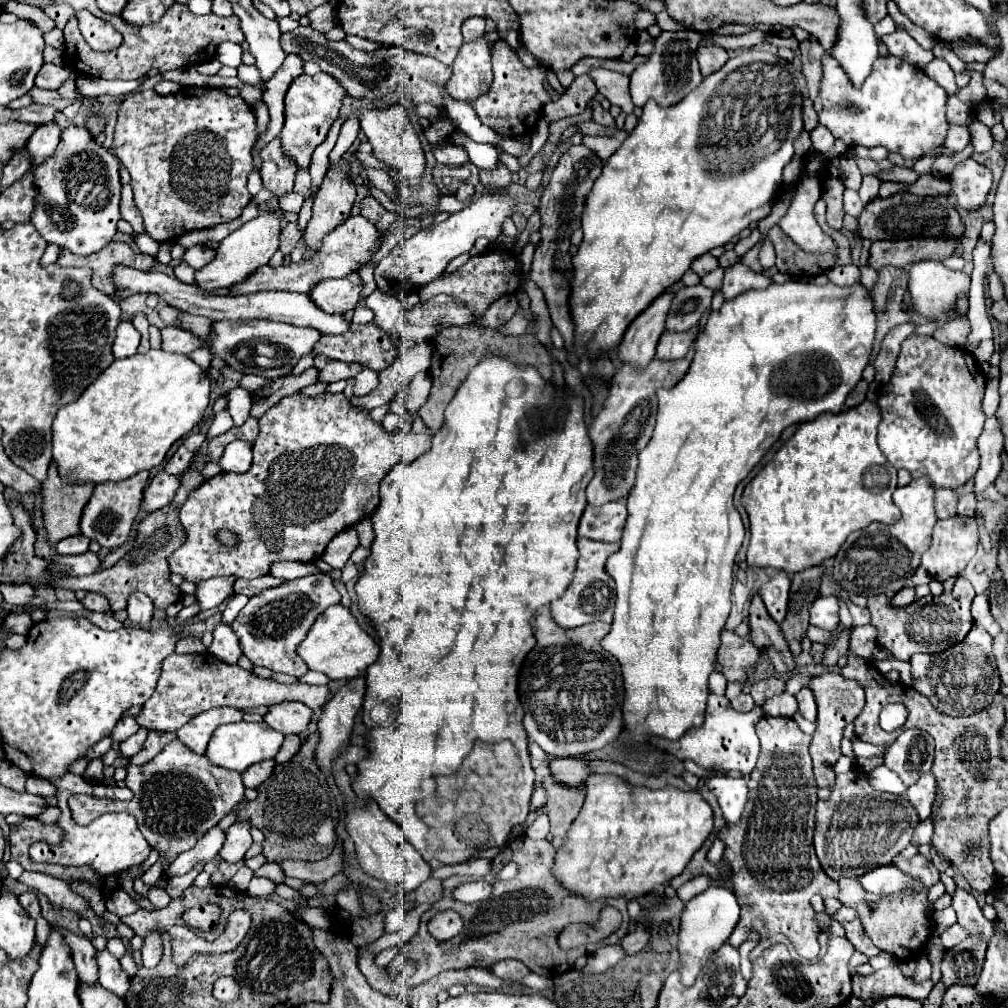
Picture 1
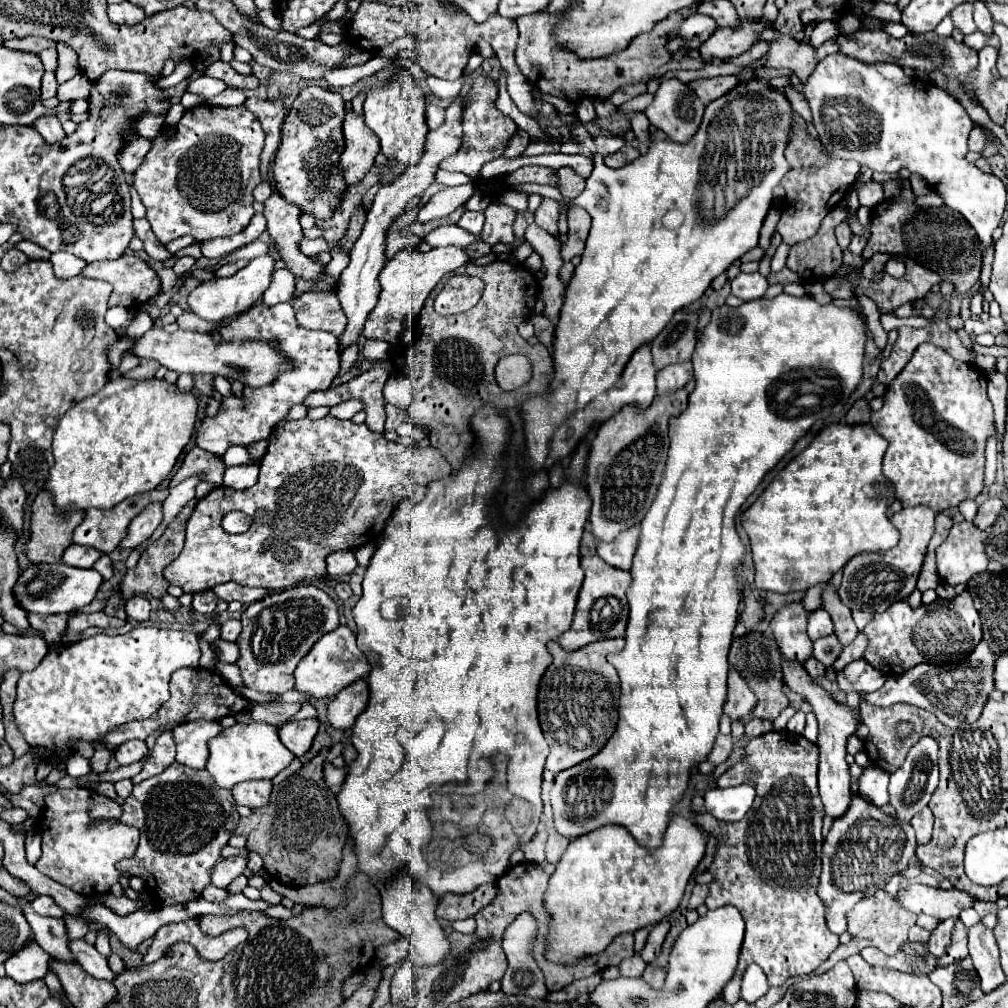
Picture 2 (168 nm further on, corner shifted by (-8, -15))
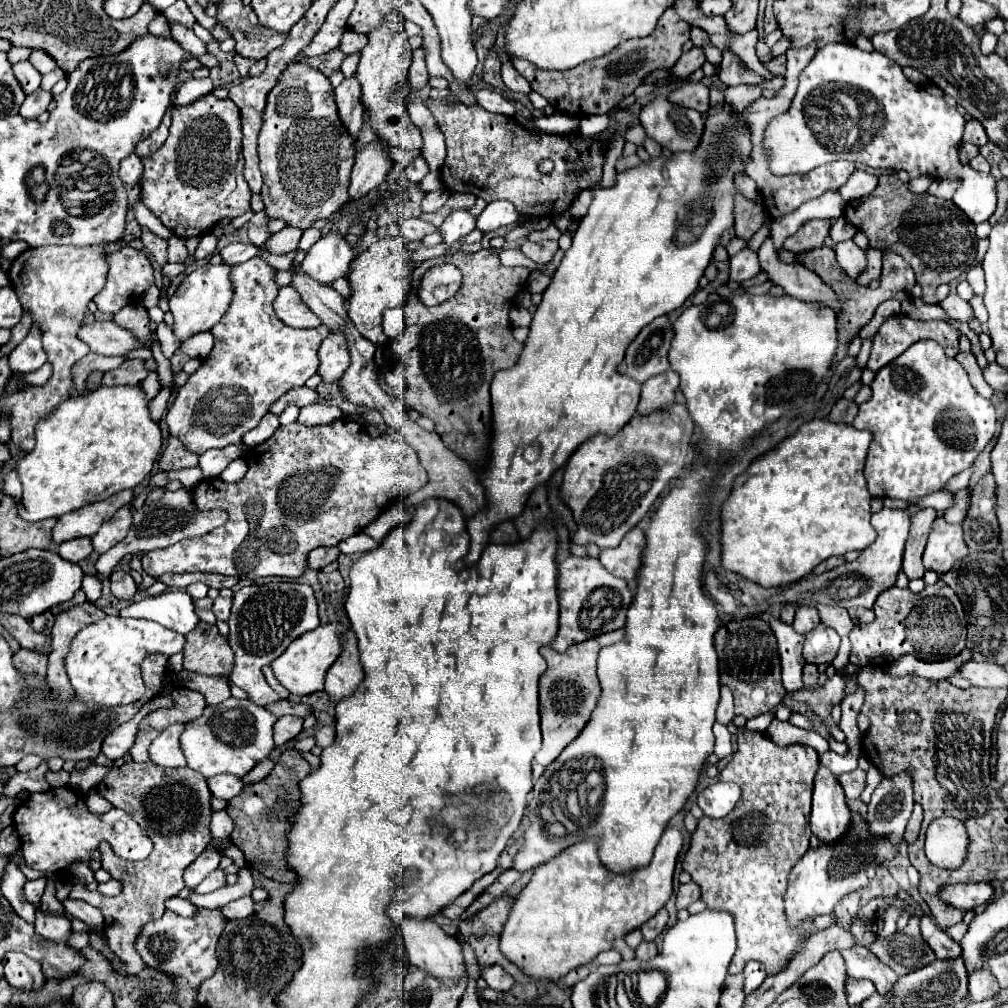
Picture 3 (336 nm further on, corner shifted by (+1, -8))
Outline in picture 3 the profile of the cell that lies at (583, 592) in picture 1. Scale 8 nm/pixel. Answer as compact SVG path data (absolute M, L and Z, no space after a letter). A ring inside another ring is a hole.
M568 556L558 564L558 602L560 602L560 628L552 640L556 652L566 652L568 646L588 638L618 630L626 624L626 612L632 604L634 592L630 586L606 572L596 558Z

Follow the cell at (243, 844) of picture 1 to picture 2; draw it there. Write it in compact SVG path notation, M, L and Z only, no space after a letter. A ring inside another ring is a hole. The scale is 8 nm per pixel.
M227 857L227 859L221 859L213 867L211 883L217 885L217 887L227 887L233 879L243 875L245 869L247 869L247 857Z

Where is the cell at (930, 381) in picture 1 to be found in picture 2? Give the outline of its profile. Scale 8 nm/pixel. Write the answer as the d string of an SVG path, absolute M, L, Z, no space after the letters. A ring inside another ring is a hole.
M923 343L915 355L911 357L911 361L905 365L905 369L901 371L901 375L897 375L897 379L887 387L887 393L883 397L883 407L879 411L875 411L871 415L871 425L877 427L877 431L889 441L889 447L885 451L883 457L883 475L893 483L895 487L895 497L901 499L905 503L905 507L915 507L915 505L927 505L931 507L935 513L947 511L951 507L961 505L965 499L975 499L981 491L983 491L983 479L985 479L985 441L989 435L995 433L995 423L993 423L993 405L987 397L987 375L979 369L975 369L969 363L957 361L951 355L947 355L943 349L931 345L931 343Z

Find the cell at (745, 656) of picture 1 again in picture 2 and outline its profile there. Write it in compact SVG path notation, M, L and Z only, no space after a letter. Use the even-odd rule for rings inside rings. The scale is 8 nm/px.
M729 669L729 689L727 689L727 701L725 701L725 713L731 719L747 719L757 705L757 697L753 695L753 689L741 679L741 673L737 669Z

